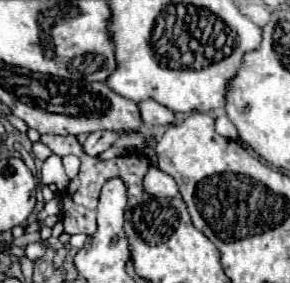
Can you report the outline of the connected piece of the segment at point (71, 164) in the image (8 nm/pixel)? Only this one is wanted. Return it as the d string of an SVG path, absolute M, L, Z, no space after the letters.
M66 155L66 157L62 157L62 163L64 163L64 169L66 169L66 175L68 175L68 177L76 177L76 175L78 175L80 159L78 159L76 155Z

